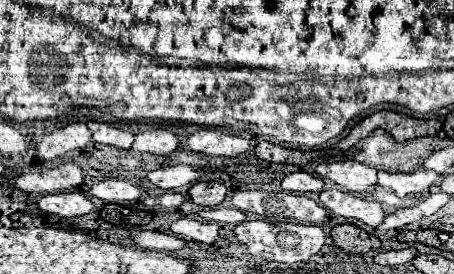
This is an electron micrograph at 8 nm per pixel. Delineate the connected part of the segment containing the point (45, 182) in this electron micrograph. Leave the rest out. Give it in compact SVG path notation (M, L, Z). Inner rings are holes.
M64 163L44 173L26 173L16 179L20 191L32 195L50 195L60 191L74 191L84 183L84 173L74 163Z

